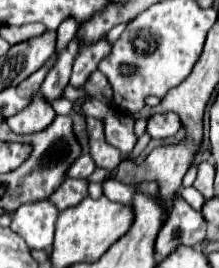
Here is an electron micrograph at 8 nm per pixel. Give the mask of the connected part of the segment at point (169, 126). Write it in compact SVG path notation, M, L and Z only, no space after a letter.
M155 114L147 120L145 134L149 134L151 138L167 138L167 136L173 136L179 128L181 124L175 114L159 114L159 116Z

